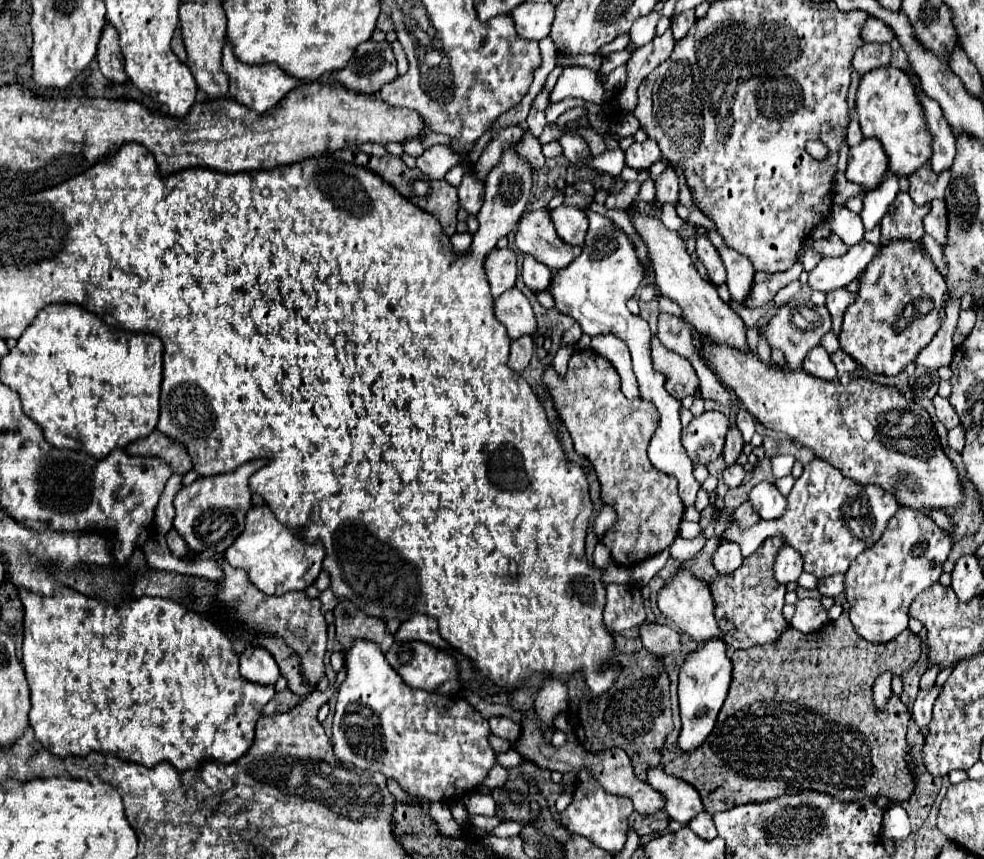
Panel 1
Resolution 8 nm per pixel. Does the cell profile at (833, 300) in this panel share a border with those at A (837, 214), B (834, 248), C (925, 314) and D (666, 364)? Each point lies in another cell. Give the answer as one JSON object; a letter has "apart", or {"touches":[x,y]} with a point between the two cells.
{"A":"apart","B":"apart","C":{"touches":[844,313]},"D":"apart"}

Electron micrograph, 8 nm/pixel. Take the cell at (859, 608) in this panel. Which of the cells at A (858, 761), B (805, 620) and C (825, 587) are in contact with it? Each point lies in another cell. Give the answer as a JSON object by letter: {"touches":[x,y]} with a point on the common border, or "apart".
{"A":{"touches":[867,640]},"B":"apart","C":{"touches":[843,583]}}

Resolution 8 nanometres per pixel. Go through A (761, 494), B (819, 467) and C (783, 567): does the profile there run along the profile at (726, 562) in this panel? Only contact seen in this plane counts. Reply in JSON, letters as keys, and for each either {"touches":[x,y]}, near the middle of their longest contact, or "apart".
{"A":"apart","B":{"touches":[736,544]},"C":"apart"}

